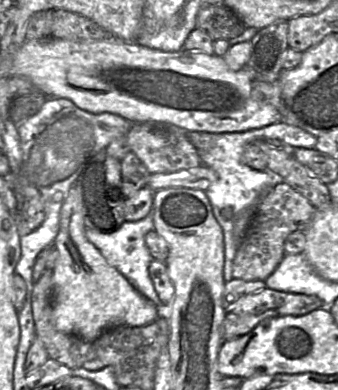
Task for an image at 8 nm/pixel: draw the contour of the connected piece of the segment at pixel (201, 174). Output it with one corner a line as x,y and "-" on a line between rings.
204,165
174,173
151,174
147,187
157,191
166,187
186,187
205,191
217,180
216,172

